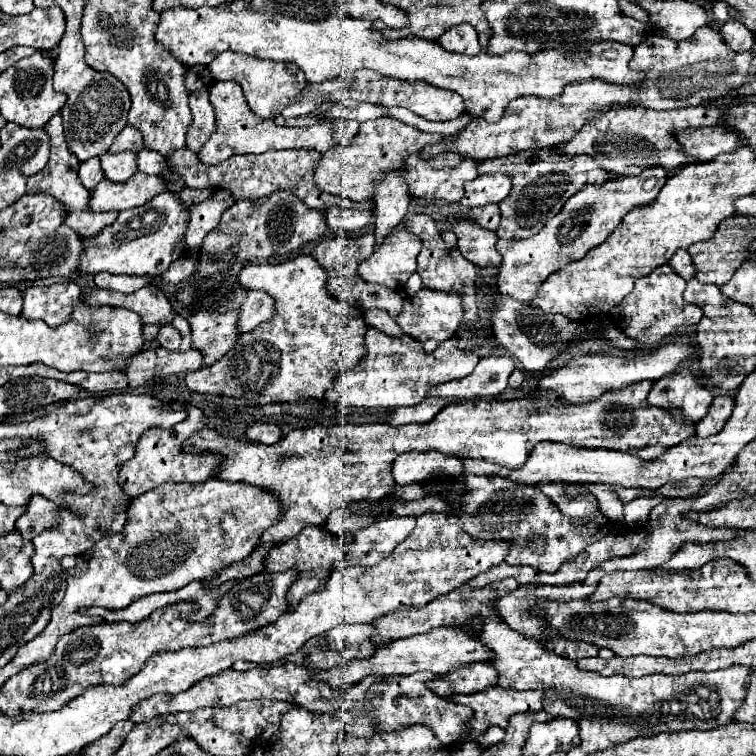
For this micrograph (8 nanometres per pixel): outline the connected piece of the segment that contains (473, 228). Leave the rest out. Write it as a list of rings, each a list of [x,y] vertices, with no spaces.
[[[457,219],[453,223],[453,233],[457,235],[457,249],[473,265],[489,267],[501,263],[499,253],[495,249],[495,243],[499,239],[495,231],[481,227],[471,219]]]

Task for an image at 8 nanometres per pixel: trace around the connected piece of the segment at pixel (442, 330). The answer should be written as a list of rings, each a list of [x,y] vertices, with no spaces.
[[[421,289],[419,293],[405,297],[403,311],[397,315],[397,325],[401,325],[405,335],[411,335],[413,339],[421,341],[425,351],[433,353],[443,341],[451,339],[463,319],[463,305],[461,295],[457,293],[445,293],[445,291],[433,291],[433,289]]]

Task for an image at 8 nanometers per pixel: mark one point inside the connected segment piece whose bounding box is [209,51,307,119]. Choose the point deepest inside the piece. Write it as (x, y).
(269, 86)

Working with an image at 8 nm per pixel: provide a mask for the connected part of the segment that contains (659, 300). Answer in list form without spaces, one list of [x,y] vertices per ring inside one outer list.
[[[659,267],[655,275],[647,275],[647,279],[637,279],[633,291],[623,299],[623,303],[619,303],[619,307],[613,307],[613,315],[609,313],[609,317],[613,317],[615,325],[621,331],[643,345],[659,343],[663,337],[675,335],[681,327],[697,325],[703,317],[703,311],[699,311],[699,307],[683,301],[685,281],[677,273],[665,273],[663,269],[671,267]]]

